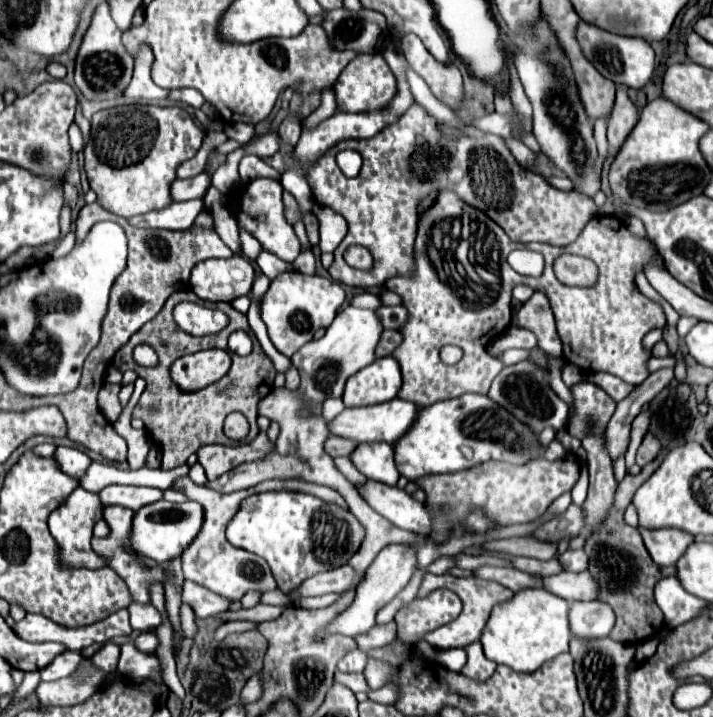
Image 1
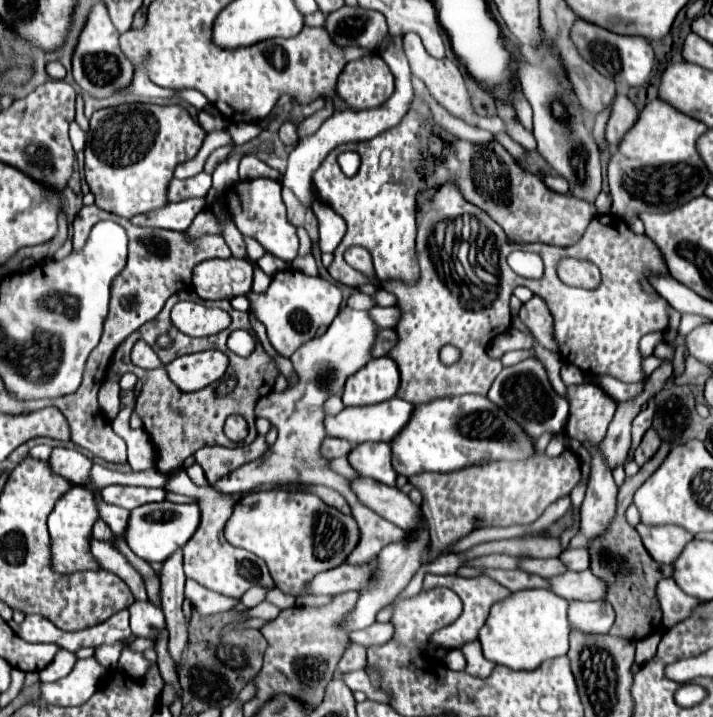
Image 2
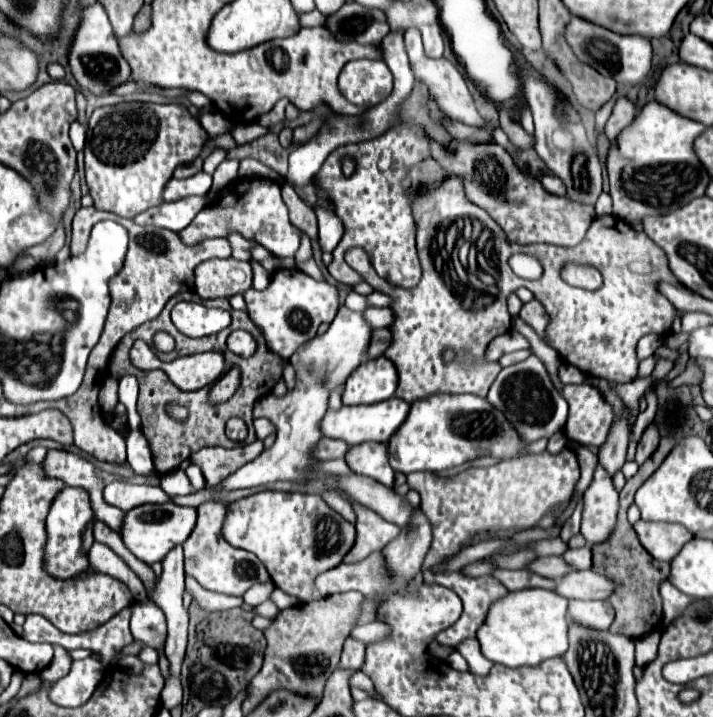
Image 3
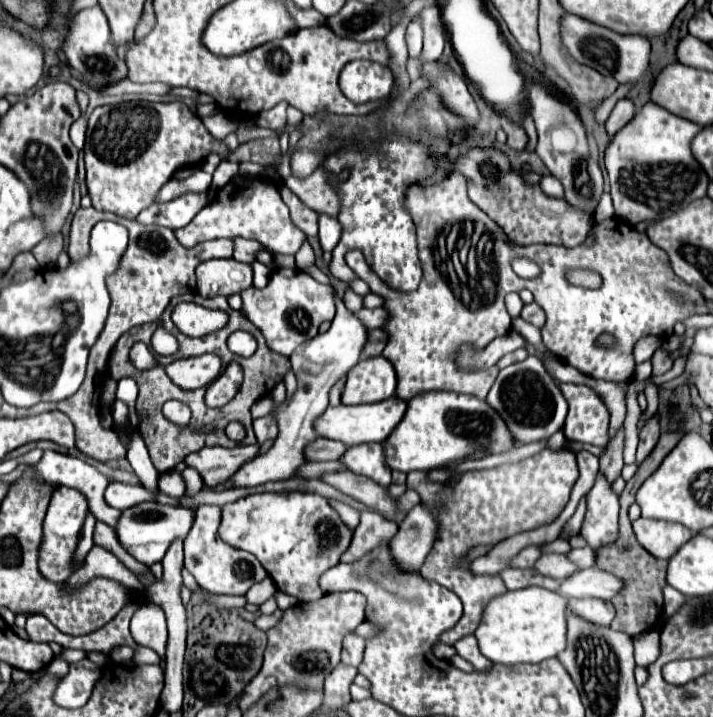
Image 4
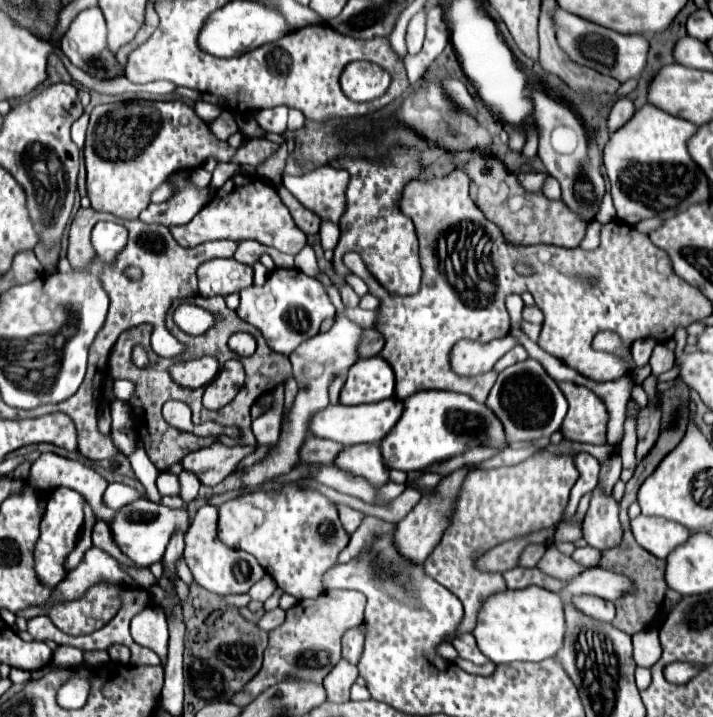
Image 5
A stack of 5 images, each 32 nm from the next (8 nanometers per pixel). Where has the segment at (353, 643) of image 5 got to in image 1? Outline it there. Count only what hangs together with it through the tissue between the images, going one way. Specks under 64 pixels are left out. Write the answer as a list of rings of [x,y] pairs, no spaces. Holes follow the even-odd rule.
[[[360,648],[350,650],[338,664],[340,672],[362,672],[366,666],[366,652],[362,652]]]

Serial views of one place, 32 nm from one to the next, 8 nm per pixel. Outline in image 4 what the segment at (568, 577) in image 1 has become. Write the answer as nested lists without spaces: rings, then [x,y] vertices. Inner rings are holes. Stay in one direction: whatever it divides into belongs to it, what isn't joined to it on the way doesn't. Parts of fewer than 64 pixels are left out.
[[[588,568],[588,570],[580,570],[574,576],[562,580],[558,592],[566,598],[576,596],[576,598],[612,600],[622,588],[624,588],[622,578],[610,572],[602,572],[598,568]]]

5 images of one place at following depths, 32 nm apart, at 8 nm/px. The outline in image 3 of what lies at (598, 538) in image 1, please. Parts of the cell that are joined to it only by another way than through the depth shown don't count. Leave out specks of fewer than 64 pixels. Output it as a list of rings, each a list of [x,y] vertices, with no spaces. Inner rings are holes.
[[[674,436],[660,438],[660,444],[658,444],[656,452],[640,466],[640,470],[630,480],[626,480],[626,486],[620,492],[620,510],[618,510],[618,524],[616,524],[614,534],[604,544],[592,546],[592,556],[594,556],[594,566],[592,568],[596,572],[600,572],[600,574],[610,576],[618,584],[616,592],[610,596],[610,604],[616,610],[616,618],[614,618],[610,630],[620,632],[620,634],[624,634],[628,638],[640,638],[640,636],[644,636],[644,634],[648,634],[648,632],[652,632],[652,630],[656,630],[660,626],[660,622],[662,622],[660,584],[668,578],[670,564],[652,560],[652,556],[636,540],[636,532],[634,532],[632,524],[626,518],[626,510],[634,502],[636,490],[644,484],[644,480],[648,476],[652,476],[658,470],[658,466],[668,456],[668,452],[674,448],[674,444],[676,444]]]

